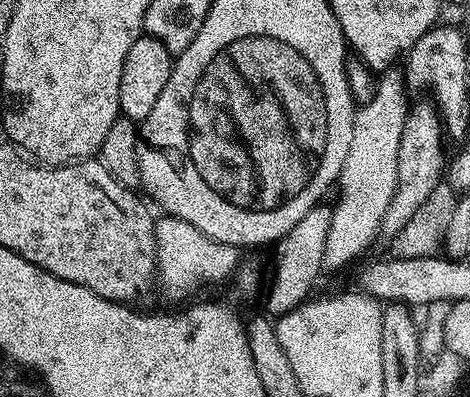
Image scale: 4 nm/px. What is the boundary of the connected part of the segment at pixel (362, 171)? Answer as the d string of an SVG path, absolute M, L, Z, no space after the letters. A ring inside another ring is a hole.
M389 68L379 75L378 81L375 83L372 91L372 98L369 102L363 103L352 115L352 135L350 136L350 152L346 156L346 160L342 164L340 169L340 177L338 179L338 190L340 186L340 199L334 202L332 206L332 223L330 224L330 233L326 236L326 252L324 253L325 267L330 271L336 270L339 266L347 264L351 258L360 258L372 245L376 242L376 237L381 236L384 229L384 217L388 215L388 209L390 208L390 202L396 191L396 181L398 180L398 148L400 147L400 141L402 140L402 132L406 125L406 116L404 119L404 98L400 95L400 78L402 82L402 74L399 69Z

